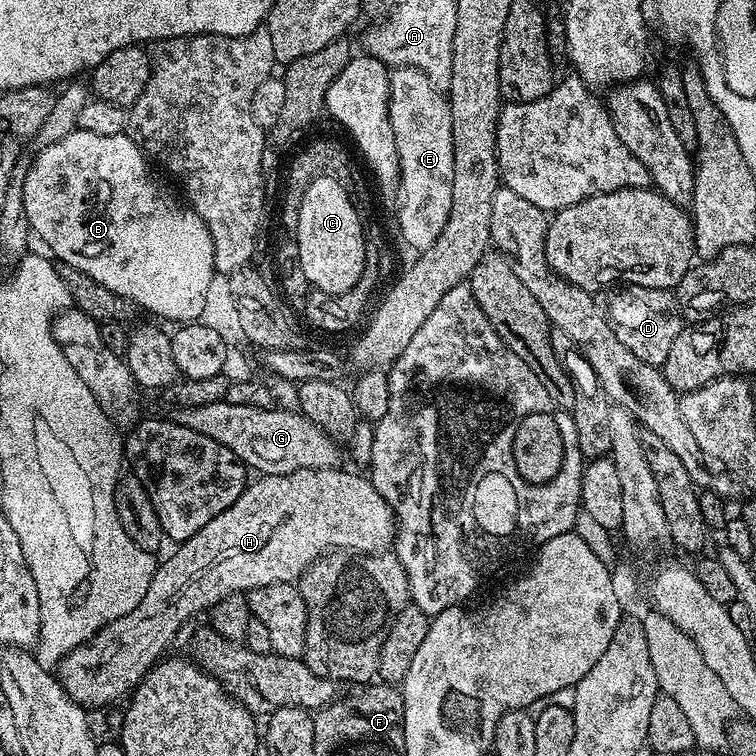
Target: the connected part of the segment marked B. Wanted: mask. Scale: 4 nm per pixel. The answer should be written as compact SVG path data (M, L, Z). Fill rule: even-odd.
M68 142L51 144L37 153L32 169L23 173L26 218L35 239L37 236L59 263L90 274L94 282L102 282L106 290L122 294L122 298L132 301L137 309L145 308L161 316L156 317L161 321L199 321L211 278L217 273L212 235L192 207L180 205L170 189L160 188L151 170L144 165L146 153L141 149L136 152L68 152Z

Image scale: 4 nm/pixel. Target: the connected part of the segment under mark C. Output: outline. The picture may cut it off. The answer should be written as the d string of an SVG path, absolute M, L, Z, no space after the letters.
M318 176L304 188L304 197L298 208L296 242L298 258L301 259L302 270L305 271L311 287L316 292L324 292L327 296L337 297L346 294L358 278L362 278L364 262L364 220L356 209L356 200L348 197L349 189L339 184L332 176Z

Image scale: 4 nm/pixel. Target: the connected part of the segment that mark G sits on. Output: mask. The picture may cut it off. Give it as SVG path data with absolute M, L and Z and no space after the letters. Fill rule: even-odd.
M225 398L210 402L210 406L177 407L175 411L177 424L214 438L226 450L234 450L236 457L260 476L285 476L303 468L334 468L341 463L337 441L296 410L234 406Z

